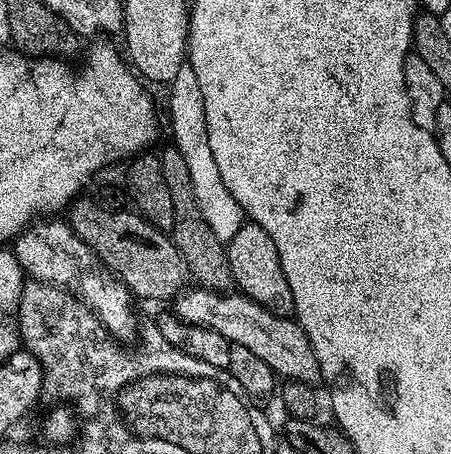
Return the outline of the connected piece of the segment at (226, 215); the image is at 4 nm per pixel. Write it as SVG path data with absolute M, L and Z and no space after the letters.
M186 62L178 70L168 90L168 120L172 123L172 136L176 139L173 140L174 146L182 158L186 158L190 182L194 182L194 198L198 198L202 218L206 218L210 230L214 230L214 238L230 241L245 224L246 217L238 202L234 202L234 194L226 190L222 174L218 174L218 166L214 166L214 154L210 154L210 138L206 134L206 106L202 106L202 89L198 87L194 70Z

